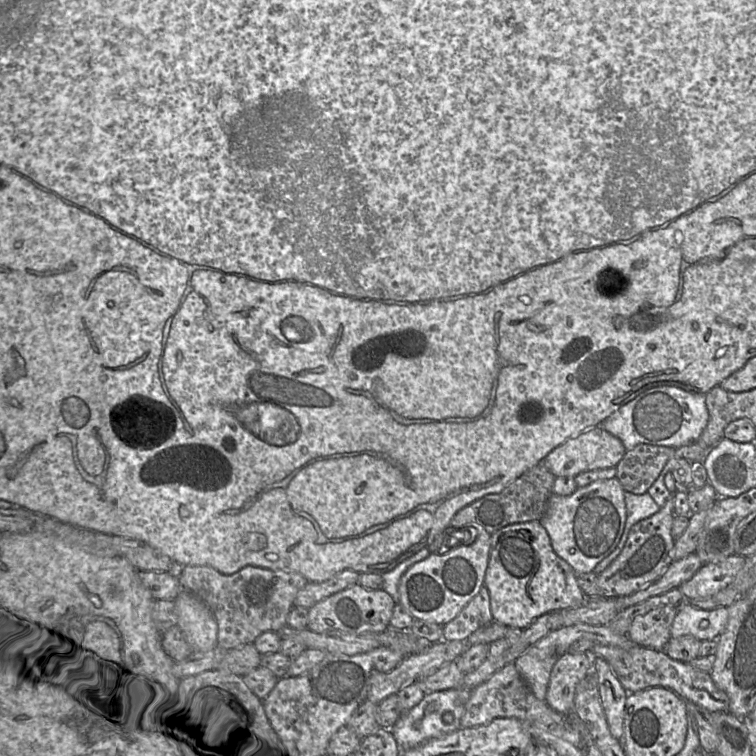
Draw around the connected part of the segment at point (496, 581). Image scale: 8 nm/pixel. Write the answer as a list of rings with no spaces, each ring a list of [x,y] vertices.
[[[539,521],[511,524],[491,534],[484,585],[489,591],[493,620],[522,630],[544,614],[586,603],[576,572],[555,553]]]

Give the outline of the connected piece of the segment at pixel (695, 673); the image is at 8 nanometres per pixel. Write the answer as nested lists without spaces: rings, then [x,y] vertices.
[[[595,644],[591,650],[611,666],[614,674],[628,693],[652,687],[663,687],[677,694],[685,702],[692,702],[706,708],[709,712],[728,711],[728,695],[719,689],[711,674],[696,669],[689,663],[674,660],[665,650],[656,650],[635,644],[630,648]]]

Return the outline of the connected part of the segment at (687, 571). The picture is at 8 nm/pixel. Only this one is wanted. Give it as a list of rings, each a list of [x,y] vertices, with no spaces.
[[[693,552],[682,559],[671,561],[657,579],[633,594],[609,598],[616,599],[619,610],[625,609],[650,597],[679,587],[682,583],[689,580],[702,566],[703,563],[699,556],[696,552]]]

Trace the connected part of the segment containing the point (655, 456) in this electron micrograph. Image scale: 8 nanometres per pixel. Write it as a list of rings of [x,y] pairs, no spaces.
[[[638,444],[626,451],[616,466],[616,478],[626,492],[644,494],[656,481],[675,449],[666,446]]]

